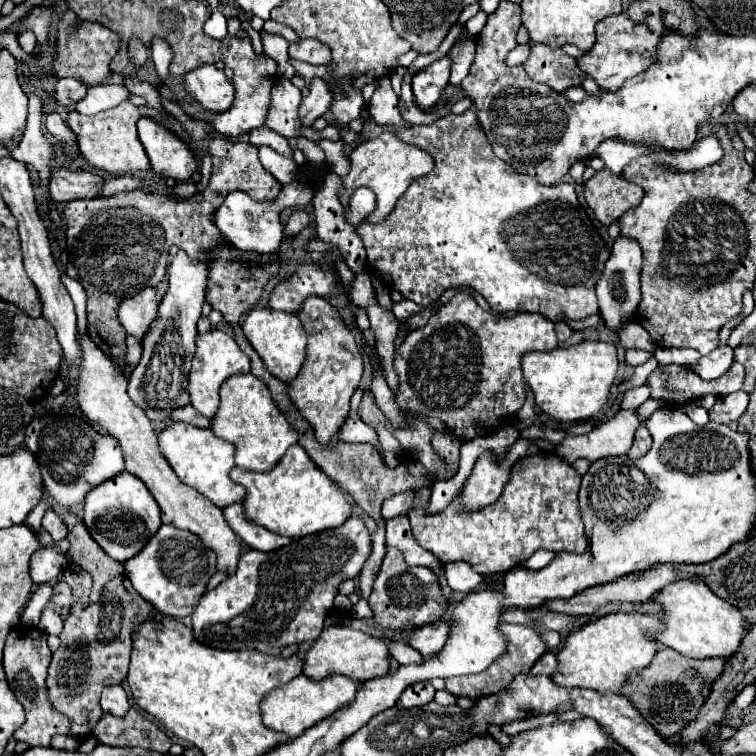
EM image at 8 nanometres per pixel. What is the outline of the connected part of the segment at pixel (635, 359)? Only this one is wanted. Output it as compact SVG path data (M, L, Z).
M627 350L627 356L625 356L629 366L639 366L639 364L647 362L649 358L651 358L651 354L643 352L643 350Z

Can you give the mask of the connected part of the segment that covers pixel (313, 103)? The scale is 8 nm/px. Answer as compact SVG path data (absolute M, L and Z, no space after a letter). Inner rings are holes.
M313 78L309 94L301 100L299 106L299 120L303 122L303 126L311 126L319 116L323 116L329 110L329 102L329 88L325 86L325 82L321 82L321 78Z

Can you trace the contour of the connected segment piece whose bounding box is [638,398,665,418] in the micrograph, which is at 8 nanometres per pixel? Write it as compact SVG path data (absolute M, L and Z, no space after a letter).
M649 398L638 408L638 412L640 417L648 418L656 410L658 410L659 408L663 408L664 406L664 402Z

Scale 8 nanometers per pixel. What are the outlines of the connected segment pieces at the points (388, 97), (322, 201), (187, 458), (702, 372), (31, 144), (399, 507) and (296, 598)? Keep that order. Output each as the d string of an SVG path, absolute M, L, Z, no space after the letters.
M389 76L379 78L379 86L369 100L369 114L377 124L389 124L389 126L409 126L403 122L399 108L397 108L397 94L391 88Z
M329 172L325 178L325 186L315 192L313 196L313 210L317 222L317 236L325 242L337 242L341 250L345 250L347 266L359 274L367 270L367 256L361 240L343 218L343 206L339 202L339 192L343 190L343 180Z
M173 422L159 432L159 448L163 456L173 466L175 474L187 486L199 490L215 506L225 508L229 504L241 502L245 498L245 488L229 478L229 472L235 468L235 444L221 440L209 428L197 428L193 424Z
M719 346L711 354L701 356L697 364L691 366L695 374L699 374L703 380L719 378L723 376L733 364L733 348L731 346Z
M29 94L29 118L27 118L27 130L23 134L21 146L17 148L17 156L21 156L21 162L33 164L39 172L41 186L49 188L49 174L51 174L51 160L55 146L43 136L41 130L43 124L43 102L39 96Z
M407 490L403 494L395 494L393 498L383 502L383 518L393 518L399 514L409 514L409 510L415 506L415 498L417 498L417 490Z
M351 516L339 528L303 536L299 540L293 540L289 546L283 546L281 550L273 552L249 550L247 554L241 556L235 576L225 578L217 588L201 596L195 612L191 614L195 640L211 648L221 650L253 648L271 656L279 656L279 652L289 644L315 640L323 632L323 620L329 616L333 608L333 598L337 596L341 582L359 576L365 560L371 556L371 548L373 548L371 532L367 530L365 522L359 516Z

